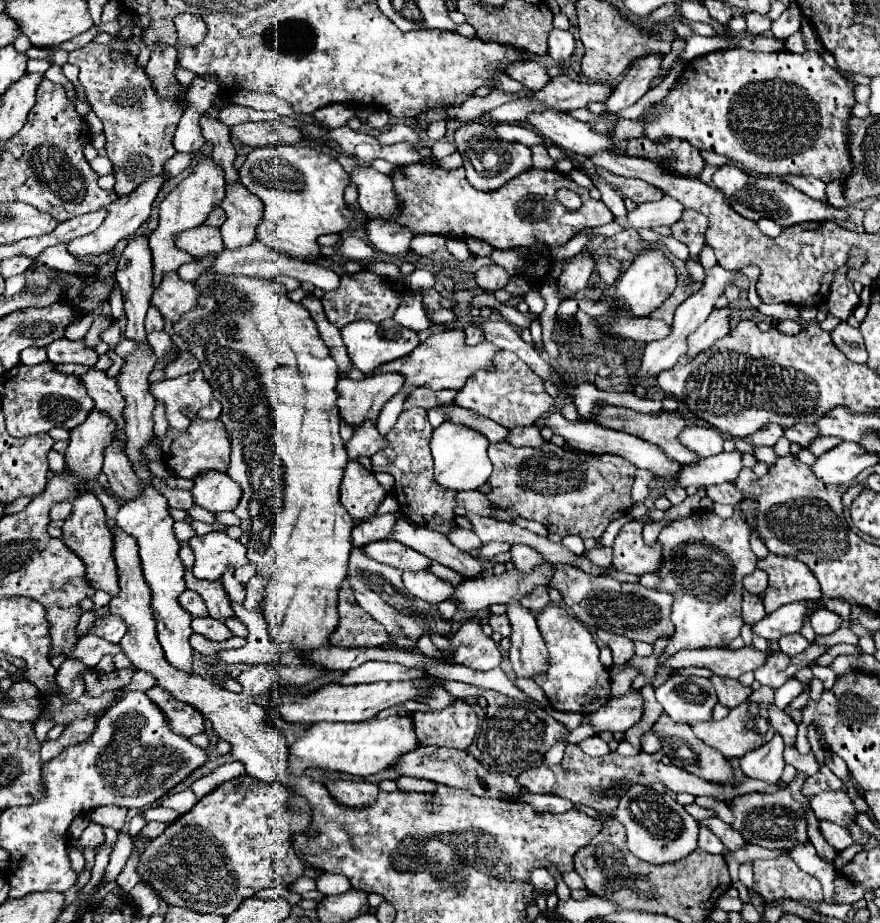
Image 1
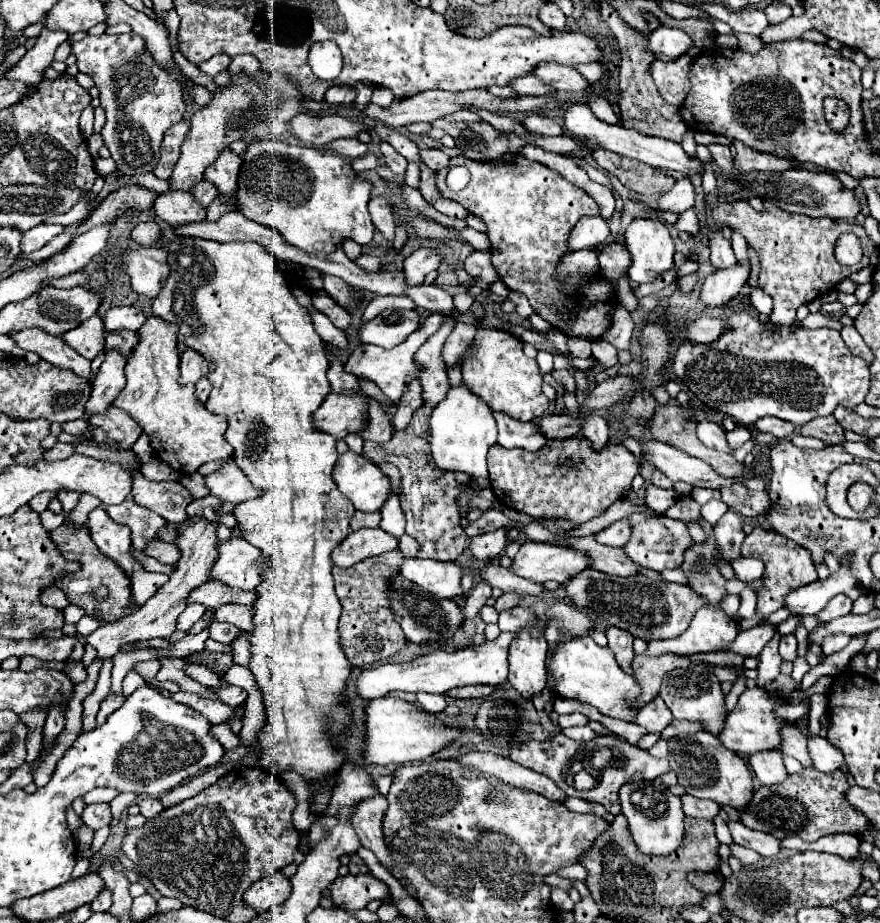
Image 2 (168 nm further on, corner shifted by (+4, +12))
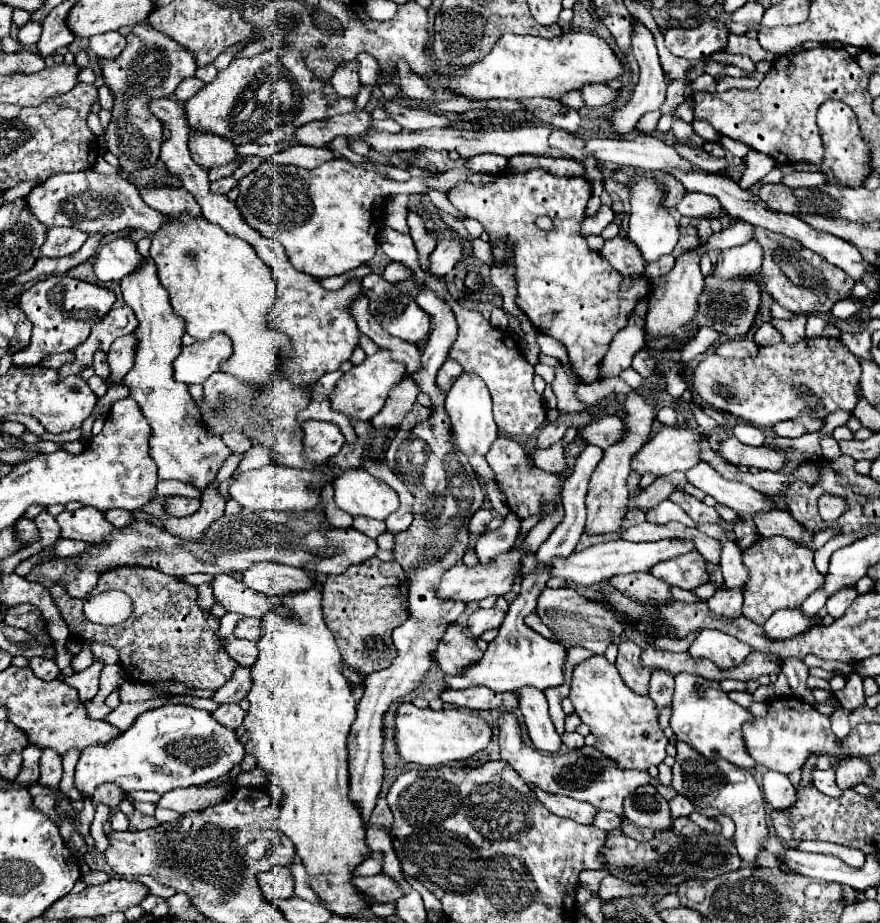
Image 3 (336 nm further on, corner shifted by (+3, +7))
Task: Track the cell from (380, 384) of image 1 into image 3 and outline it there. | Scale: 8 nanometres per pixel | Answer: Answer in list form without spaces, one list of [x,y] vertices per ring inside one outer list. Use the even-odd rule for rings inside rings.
[[[306,421],[302,423],[302,441],[304,441],[304,457],[316,465],[324,465],[328,457],[340,451],[344,445],[344,435],[334,423],[324,421]]]

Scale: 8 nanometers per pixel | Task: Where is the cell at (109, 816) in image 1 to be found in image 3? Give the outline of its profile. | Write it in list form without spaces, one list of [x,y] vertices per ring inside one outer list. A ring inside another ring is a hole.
[[[91,870],[89,875],[83,875],[82,880],[87,884],[87,885],[99,885],[102,883],[105,883],[110,879],[110,876],[100,870]]]

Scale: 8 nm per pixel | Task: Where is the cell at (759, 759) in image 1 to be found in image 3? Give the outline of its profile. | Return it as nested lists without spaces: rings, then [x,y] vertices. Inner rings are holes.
[[[766,771],[762,779],[762,789],[764,789],[766,801],[774,809],[788,809],[788,805],[796,803],[796,787],[782,773]]]

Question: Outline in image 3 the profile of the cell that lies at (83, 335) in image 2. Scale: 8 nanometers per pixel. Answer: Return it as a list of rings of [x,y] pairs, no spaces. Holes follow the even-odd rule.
[[[98,351],[98,353],[94,355],[94,371],[96,371],[96,375],[98,375],[100,379],[104,379],[106,385],[110,385],[110,381],[108,381],[108,373],[110,373],[110,369],[108,369],[106,355],[104,355],[102,351]]]

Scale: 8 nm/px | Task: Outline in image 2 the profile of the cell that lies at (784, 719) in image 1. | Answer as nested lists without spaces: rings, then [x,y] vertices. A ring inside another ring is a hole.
[[[783,722],[783,744],[781,744],[781,750],[783,750],[783,754],[789,754],[789,756],[797,758],[805,768],[813,766],[811,758],[807,754],[807,740],[791,722]]]

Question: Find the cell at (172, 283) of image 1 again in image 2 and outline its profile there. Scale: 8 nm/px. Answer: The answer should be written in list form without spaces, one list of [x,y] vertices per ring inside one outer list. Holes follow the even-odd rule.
[[[161,246],[139,248],[127,252],[123,258],[123,272],[129,274],[131,286],[137,294],[143,294],[151,300],[161,292],[161,282],[167,280],[169,264],[167,264],[167,250]]]

